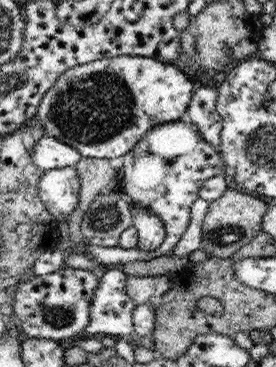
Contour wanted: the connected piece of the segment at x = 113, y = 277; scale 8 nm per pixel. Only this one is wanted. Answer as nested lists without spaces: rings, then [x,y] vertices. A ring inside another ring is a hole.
[[[112,266],[105,268],[100,273],[97,291],[95,292],[94,300],[90,303],[90,323],[84,327],[84,331],[74,335],[74,337],[70,337],[66,341],[66,345],[88,337],[111,336],[127,338],[133,332],[132,312],[137,305],[125,291],[126,279],[126,273],[122,272],[121,267]]]

